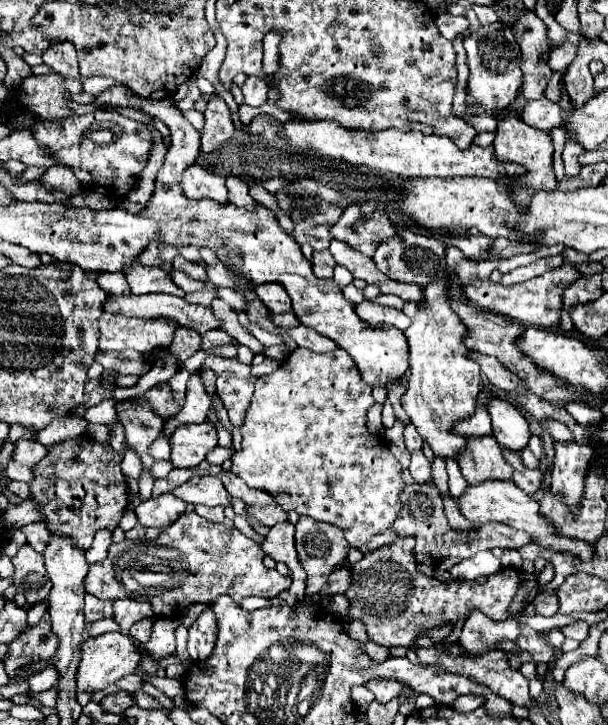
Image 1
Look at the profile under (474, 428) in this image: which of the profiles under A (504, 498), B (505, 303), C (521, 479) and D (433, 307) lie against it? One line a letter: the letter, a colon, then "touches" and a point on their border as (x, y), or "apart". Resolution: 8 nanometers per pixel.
A: apart
B: apart
C: apart
D: touches (460, 421)

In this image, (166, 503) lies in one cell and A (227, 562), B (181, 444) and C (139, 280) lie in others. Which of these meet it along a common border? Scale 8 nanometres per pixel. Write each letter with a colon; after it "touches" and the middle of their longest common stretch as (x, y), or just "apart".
A: touches (173, 521)
B: apart
C: apart

